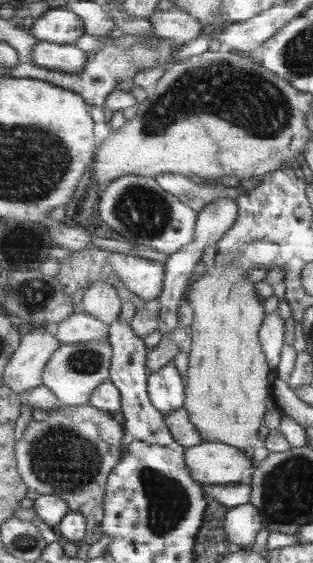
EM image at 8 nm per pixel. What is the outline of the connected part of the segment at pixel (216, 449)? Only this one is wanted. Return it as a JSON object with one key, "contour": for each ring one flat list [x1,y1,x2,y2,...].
{"contour":[[204,442,186,449,186,466,202,485,239,483,243,473,256,465,251,463,251,456,230,444]]}

